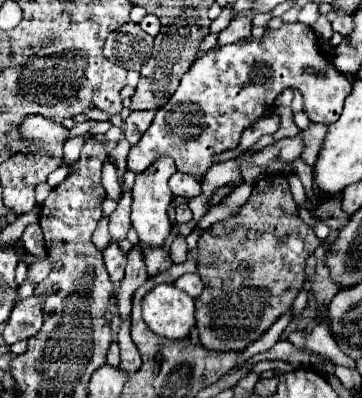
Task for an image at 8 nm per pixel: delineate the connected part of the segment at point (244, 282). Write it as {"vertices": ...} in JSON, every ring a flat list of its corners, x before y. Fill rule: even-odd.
{"vertices":[[281,173,259,179,247,203,231,217,205,229,197,243,197,273,203,279,203,293,195,299,195,319,199,341,209,351,243,351,257,341,281,315,285,315,305,283,307,257,321,245,315,231,307,227,297,211,297,203]]}

